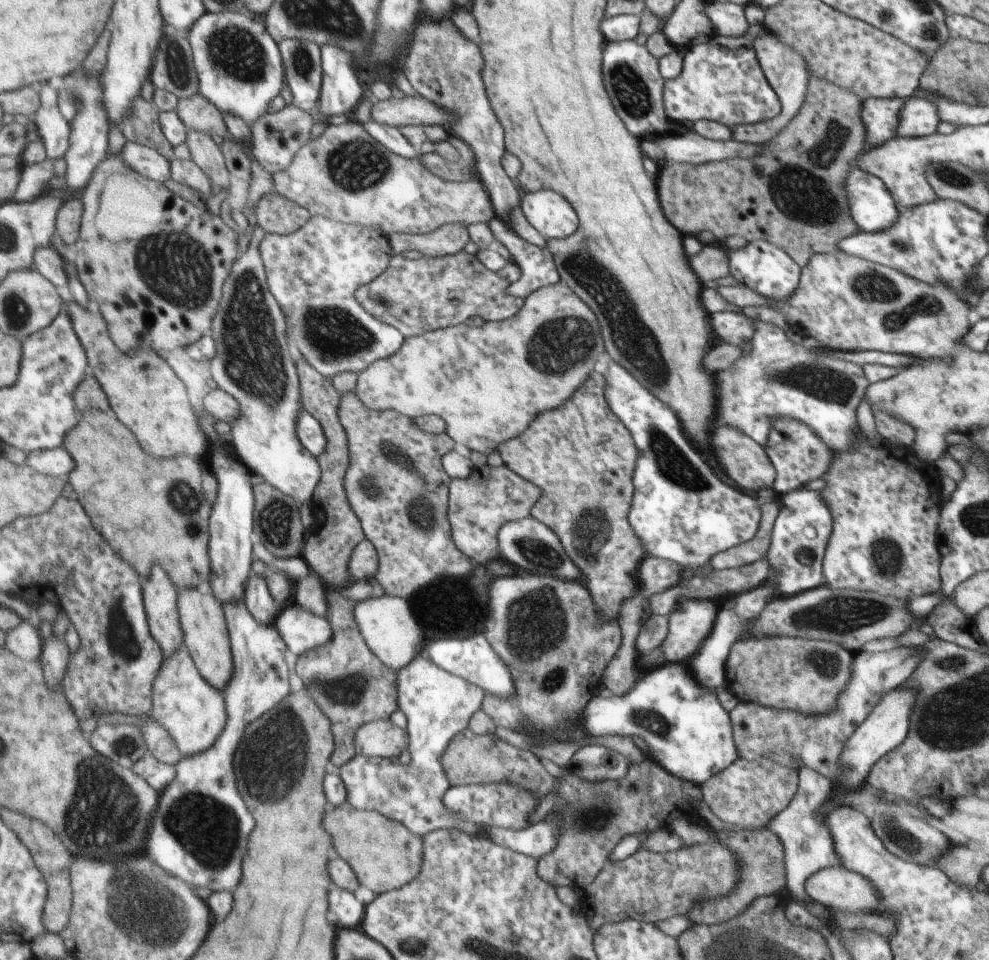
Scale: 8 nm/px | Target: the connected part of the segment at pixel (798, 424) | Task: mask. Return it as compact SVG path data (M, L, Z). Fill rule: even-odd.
M779 416L770 422L763 450L774 467L773 490L777 496L781 496L802 489L808 482L823 477L834 462L835 448L828 447L803 421Z

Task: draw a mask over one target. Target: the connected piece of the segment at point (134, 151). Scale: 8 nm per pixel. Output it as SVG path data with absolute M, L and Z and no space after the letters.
M127 141L121 156L127 165L149 179L159 183L172 179L172 162L155 148Z

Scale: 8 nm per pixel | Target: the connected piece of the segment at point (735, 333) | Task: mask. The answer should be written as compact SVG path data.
M730 312L709 314L709 328L717 332L717 338L723 340L723 344L743 347L745 342L751 342L753 338L753 324L743 314Z

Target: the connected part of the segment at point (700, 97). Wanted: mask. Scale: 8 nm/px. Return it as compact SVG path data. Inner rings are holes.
M714 35L707 43L692 46L683 50L682 70L675 79L669 79L665 84L665 113L669 120L677 122L695 122L708 120L729 128L735 124L757 123L759 120L774 118L780 112L779 98L775 90L764 77L763 68L756 57L752 40L746 35L740 37L723 37Z

